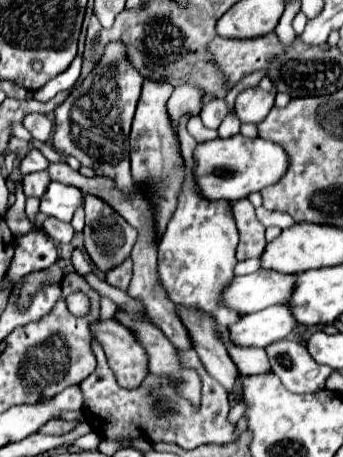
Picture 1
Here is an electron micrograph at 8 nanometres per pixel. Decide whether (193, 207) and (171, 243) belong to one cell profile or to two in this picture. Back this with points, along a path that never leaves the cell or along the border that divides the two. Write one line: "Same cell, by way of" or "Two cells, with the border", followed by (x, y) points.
Same cell, by way of (176, 225)

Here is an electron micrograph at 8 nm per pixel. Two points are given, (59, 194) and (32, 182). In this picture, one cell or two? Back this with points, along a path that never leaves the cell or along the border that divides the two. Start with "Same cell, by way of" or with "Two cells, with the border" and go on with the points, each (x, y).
Two cells, with the border (40, 198), (43, 196), (43, 193), (46, 191), (46, 188), (49, 186), (49, 183), (52, 180)

